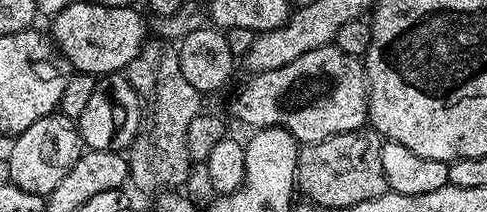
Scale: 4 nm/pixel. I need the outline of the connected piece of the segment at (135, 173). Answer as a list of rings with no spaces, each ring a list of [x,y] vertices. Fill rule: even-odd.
[[[169,41],[146,42],[135,61],[129,63],[127,78],[147,108],[148,118],[149,115],[153,118],[149,135],[142,134],[139,141],[128,148],[129,179],[141,191],[161,193],[166,189],[180,188],[177,186],[189,179],[191,158],[187,131],[191,121],[203,111],[202,92],[197,91],[187,77],[183,77],[183,69],[179,69],[177,47]]]

